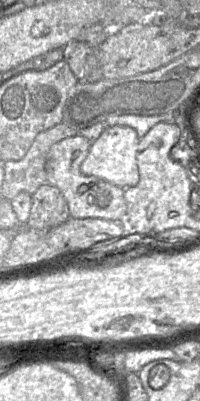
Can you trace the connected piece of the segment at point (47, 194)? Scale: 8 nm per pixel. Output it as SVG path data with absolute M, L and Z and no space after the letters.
M48 182L32 194L32 206L24 227L49 230L70 218L68 204L61 191Z

